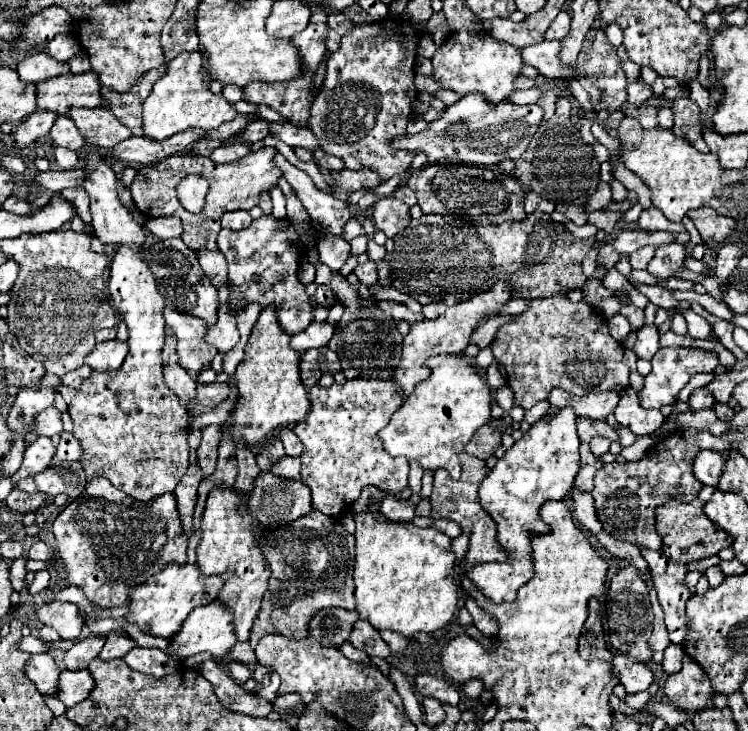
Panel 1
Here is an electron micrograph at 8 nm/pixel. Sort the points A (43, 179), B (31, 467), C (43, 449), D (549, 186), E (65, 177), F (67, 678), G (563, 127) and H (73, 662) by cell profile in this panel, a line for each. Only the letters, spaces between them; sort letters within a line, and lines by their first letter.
A E
B C
D G
F
H

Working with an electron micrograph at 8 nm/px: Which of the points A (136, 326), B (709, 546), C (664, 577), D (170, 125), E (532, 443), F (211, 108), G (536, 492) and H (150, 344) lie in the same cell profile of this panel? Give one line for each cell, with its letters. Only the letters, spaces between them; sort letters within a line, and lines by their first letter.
A H
B
C
D F
E G

